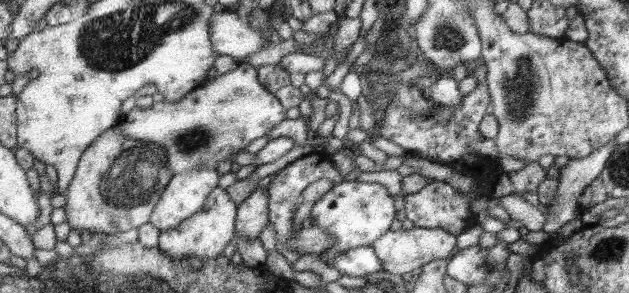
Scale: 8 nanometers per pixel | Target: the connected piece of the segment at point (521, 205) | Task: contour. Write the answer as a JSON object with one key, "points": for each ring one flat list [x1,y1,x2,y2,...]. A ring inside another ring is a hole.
{"points":[[516,192,497,199,498,203,502,204,502,207,508,213,514,225,523,226,526,230,532,232,542,231,542,226,546,222,546,216,539,207,532,206]]}

